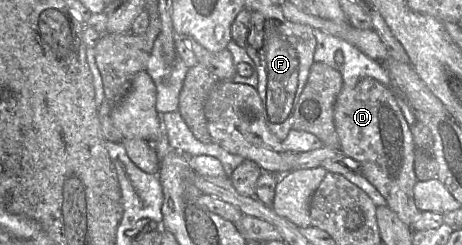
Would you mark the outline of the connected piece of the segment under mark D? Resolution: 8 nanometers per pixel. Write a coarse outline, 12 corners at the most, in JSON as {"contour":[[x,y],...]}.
{"contour":[[390,86],[334,105],[340,152],[412,227],[417,147]]}

